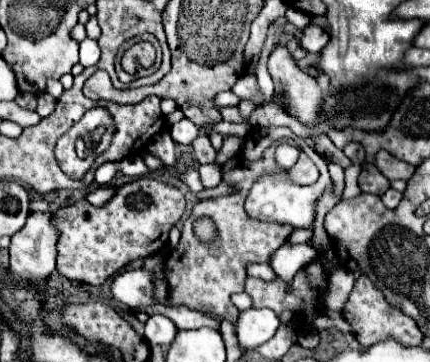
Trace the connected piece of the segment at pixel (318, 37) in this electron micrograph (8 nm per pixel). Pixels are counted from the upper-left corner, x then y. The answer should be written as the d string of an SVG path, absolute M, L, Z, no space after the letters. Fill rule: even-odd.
M311 23L305 31L303 31L303 37L301 37L301 47L309 53L319 53L329 41L329 35L325 29L321 29L319 25Z

